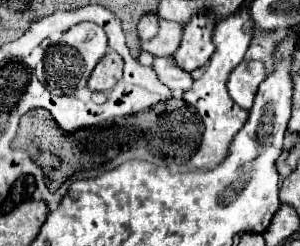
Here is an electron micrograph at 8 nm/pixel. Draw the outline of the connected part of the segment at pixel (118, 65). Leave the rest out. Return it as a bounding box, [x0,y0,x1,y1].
[89,52,123,92]

